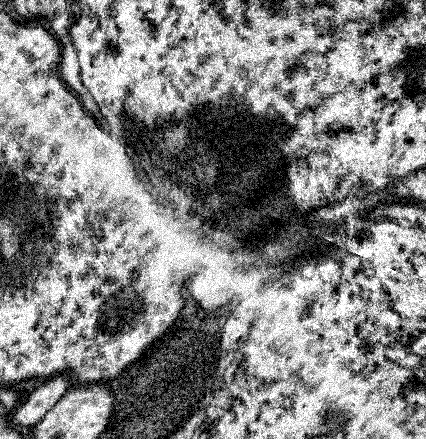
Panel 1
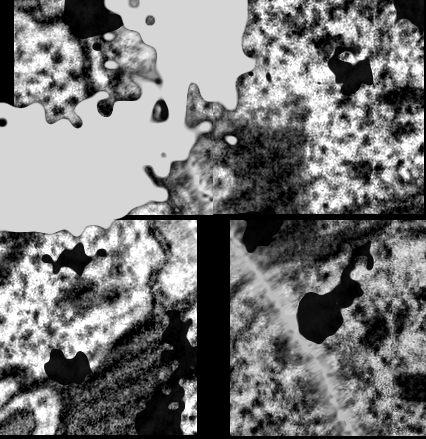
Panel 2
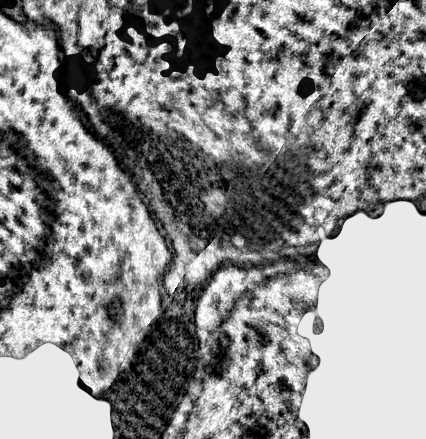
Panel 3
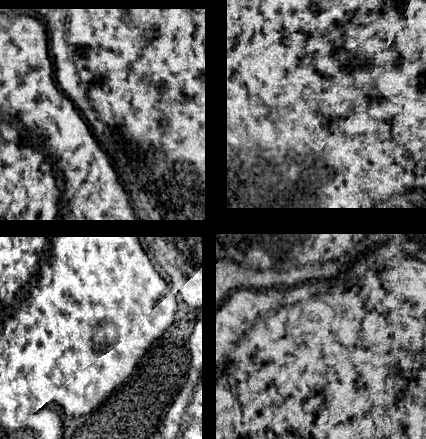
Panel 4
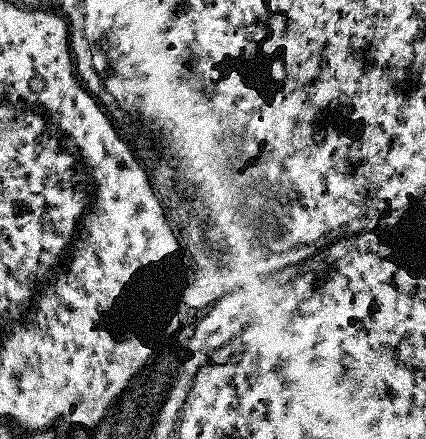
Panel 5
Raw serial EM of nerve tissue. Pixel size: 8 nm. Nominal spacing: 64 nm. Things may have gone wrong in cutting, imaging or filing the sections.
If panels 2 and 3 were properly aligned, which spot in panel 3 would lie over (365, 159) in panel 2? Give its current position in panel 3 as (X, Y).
(381, 156)

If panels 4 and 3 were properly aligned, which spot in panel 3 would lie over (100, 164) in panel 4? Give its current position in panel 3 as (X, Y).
(99, 153)

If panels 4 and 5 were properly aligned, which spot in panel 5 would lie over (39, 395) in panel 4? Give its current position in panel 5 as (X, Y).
(66, 381)

